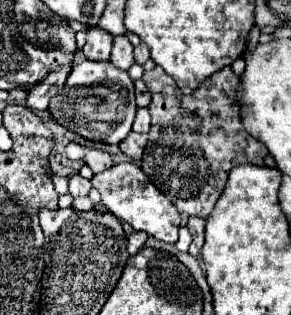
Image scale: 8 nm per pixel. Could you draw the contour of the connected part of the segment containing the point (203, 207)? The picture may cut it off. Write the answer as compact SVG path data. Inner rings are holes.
M160 66L144 72L142 80L152 92L152 102L148 106L152 128L140 166L180 214L206 220L226 186L228 172L240 164L260 166L268 154L262 142L252 138L246 130L242 132L240 106L234 96L240 78L230 66L222 68L204 80L190 96L182 94Z

